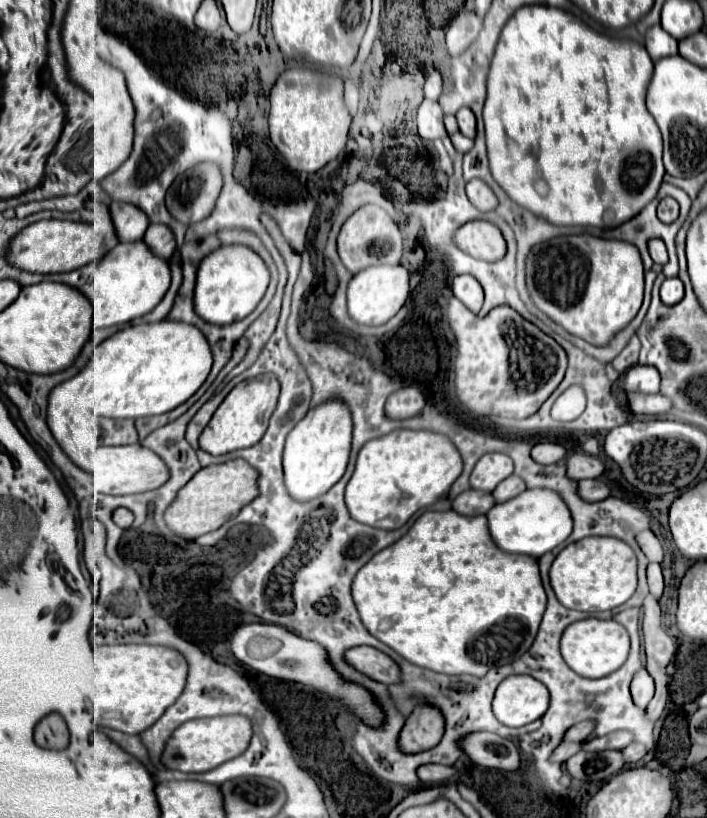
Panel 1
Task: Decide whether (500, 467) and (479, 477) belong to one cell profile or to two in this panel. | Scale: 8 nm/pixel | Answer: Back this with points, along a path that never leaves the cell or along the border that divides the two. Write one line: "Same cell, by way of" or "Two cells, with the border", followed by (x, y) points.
Same cell, by way of (490, 470)

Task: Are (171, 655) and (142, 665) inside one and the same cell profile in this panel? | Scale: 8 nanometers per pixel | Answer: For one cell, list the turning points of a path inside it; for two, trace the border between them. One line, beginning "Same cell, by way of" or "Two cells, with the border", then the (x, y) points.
Same cell, by way of (155, 655)

